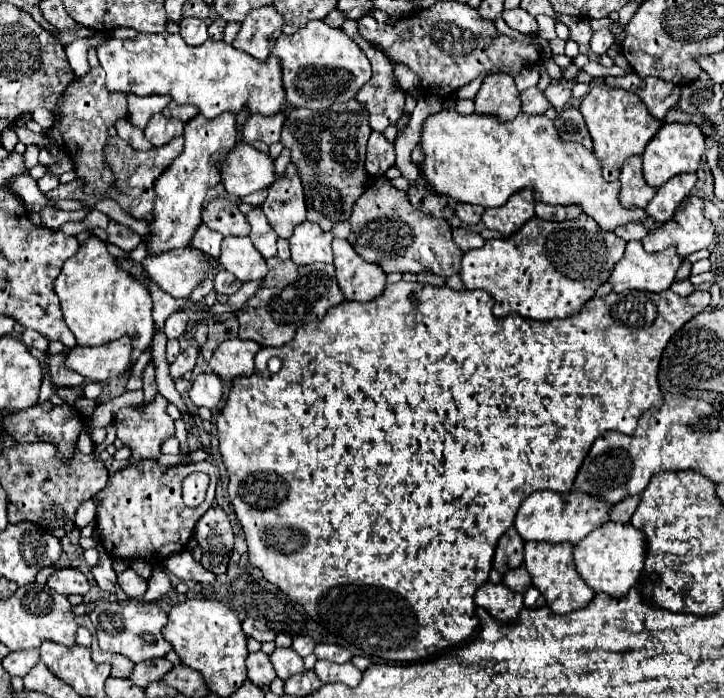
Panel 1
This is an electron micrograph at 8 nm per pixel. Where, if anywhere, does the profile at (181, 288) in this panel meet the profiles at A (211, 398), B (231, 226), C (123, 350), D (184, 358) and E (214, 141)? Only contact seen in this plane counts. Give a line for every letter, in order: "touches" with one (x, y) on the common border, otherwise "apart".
A: apart
B: apart
C: apart
D: apart
E: touches (168, 250)

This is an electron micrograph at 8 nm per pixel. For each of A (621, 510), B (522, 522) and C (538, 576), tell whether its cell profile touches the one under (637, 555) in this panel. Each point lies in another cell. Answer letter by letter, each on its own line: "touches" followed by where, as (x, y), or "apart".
A: touches (619, 522)
B: touches (590, 532)
C: touches (578, 572)

